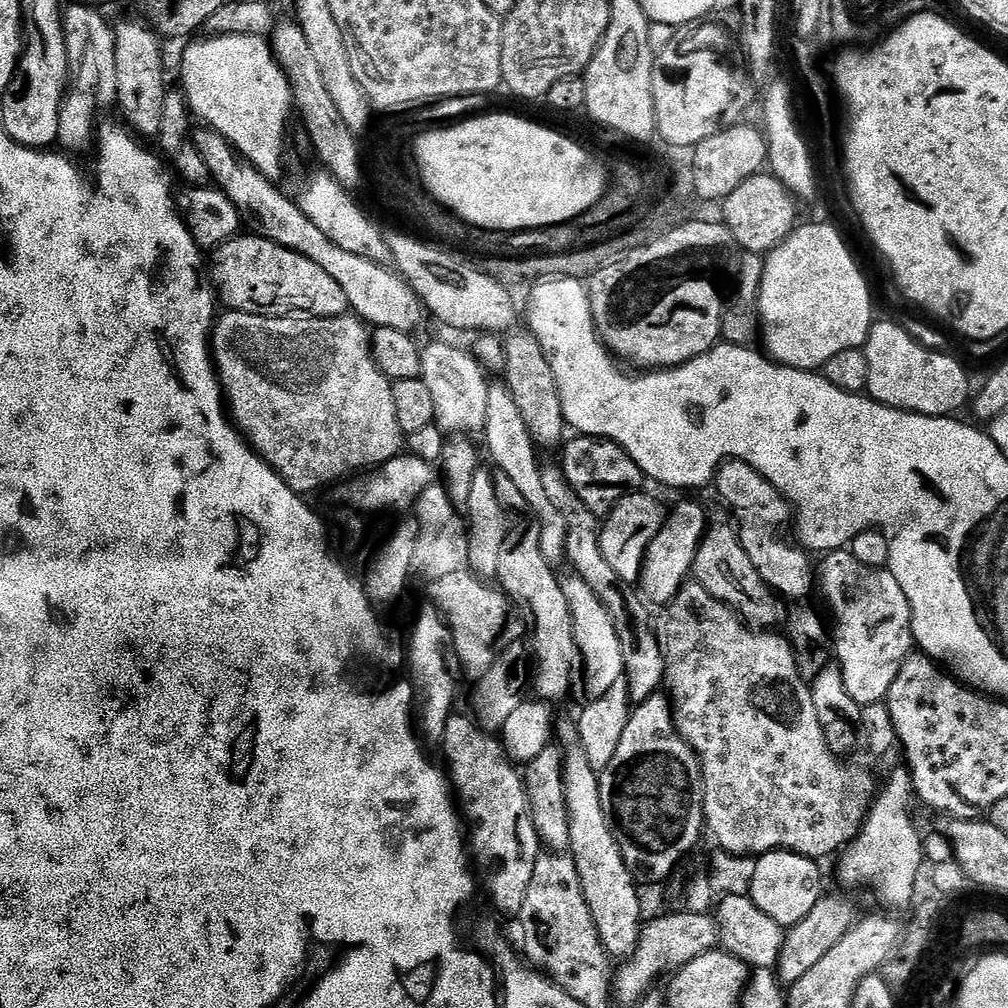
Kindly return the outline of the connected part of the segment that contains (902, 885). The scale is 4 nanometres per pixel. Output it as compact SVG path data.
M900 766L889 774L885 784L883 781L864 818L864 827L839 857L841 882L848 888L873 888L888 908L904 908L909 903L908 908L917 899L916 879L920 876L920 867L926 864L924 841L921 833L916 833L908 813L912 804L912 776L907 767Z

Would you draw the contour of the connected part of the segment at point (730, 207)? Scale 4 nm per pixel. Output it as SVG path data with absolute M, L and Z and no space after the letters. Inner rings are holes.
M757 174L746 178L746 182L738 186L738 190L734 190L723 200L722 208L724 208L722 223L735 238L737 249L744 252L767 254L773 248L777 248L798 226L797 199L771 174Z

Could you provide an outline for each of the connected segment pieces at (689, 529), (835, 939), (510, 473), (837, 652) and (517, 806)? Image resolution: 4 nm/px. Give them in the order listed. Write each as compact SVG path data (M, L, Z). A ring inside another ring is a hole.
M684 500L681 504L674 505L672 512L670 508L665 515L663 526L658 534L654 534L654 542L650 542L646 550L638 581L638 589L644 595L645 602L653 604L656 610L669 604L692 576L692 563L698 554L698 546L708 531L709 523L710 517L704 513L703 506L692 500Z
M821 895L814 910L810 910L802 922L784 933L784 945L774 969L780 977L781 985L791 986L794 982L799 982L808 971L814 970L814 966L818 966L818 962L822 962L822 958L826 958L826 954L838 946L838 942L842 942L844 935L856 925L857 919L856 906L850 897Z
M492 382L488 385L486 394L486 422L482 433L484 444L488 447L488 456L497 465L499 472L506 474L510 482L514 482L518 494L524 499L523 507L529 508L536 515L535 527L540 529L540 549L542 558L553 566L559 566L566 560L566 525L559 514L554 514L550 502L543 493L542 476L540 474L541 460L536 458L538 450L532 442L530 430L526 430L526 422L522 422L522 414L518 414L518 406L510 394L508 385L503 382Z
M851 551L829 552L821 560L824 561L818 564L818 575L815 577L814 584L818 590L820 587L821 598L828 603L828 608L832 611L830 648L842 674L846 694L850 694L850 698L861 706L887 701L890 686L894 678L898 678L898 670L902 662L910 655L912 615L908 610L906 596L902 594L902 588L898 586L891 572L862 566L862 562L858 562L858 558L854 558Z
M456 710L446 722L442 741L444 756L448 759L446 776L466 825L466 844L483 891L484 888L488 891L498 911L516 918L522 910L522 902L526 902L526 889L542 845L534 830L521 769L508 757L503 743L468 716Z

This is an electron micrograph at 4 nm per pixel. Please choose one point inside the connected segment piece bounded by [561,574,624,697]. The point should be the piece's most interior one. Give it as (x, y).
(592, 635)

